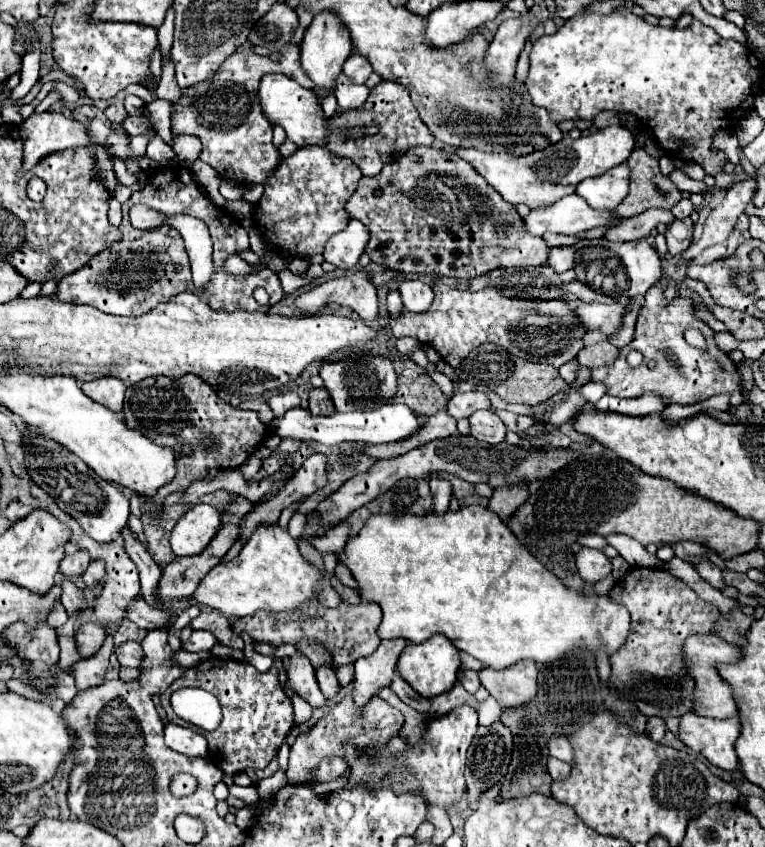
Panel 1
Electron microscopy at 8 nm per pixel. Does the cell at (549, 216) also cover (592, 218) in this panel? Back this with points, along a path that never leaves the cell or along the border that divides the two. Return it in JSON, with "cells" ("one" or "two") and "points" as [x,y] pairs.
{"cells":"one","points":[[570,216]]}

